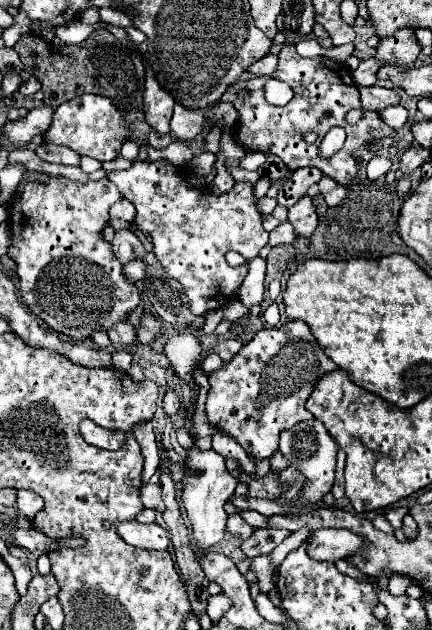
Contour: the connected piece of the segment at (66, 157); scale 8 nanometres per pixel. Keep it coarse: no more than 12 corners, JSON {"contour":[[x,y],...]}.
{"contour":[[42,143],[36,155],[48,163],[80,165],[80,155],[64,145]]}

